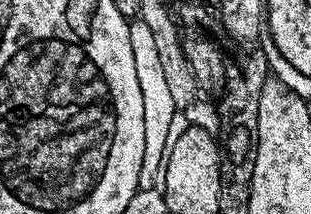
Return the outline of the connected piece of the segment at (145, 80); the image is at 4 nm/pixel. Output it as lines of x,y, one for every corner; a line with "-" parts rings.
141,19
135,20
130,26
130,38
132,39
132,59
136,62
136,79
140,83
140,95
144,95
144,163
142,174
138,176
138,183
143,189
153,189
157,182
154,180
157,177
159,180
163,172
164,158
168,152
172,134
175,132
176,110
172,103
172,94
169,93
164,79
164,70
161,67
148,23
144,23

